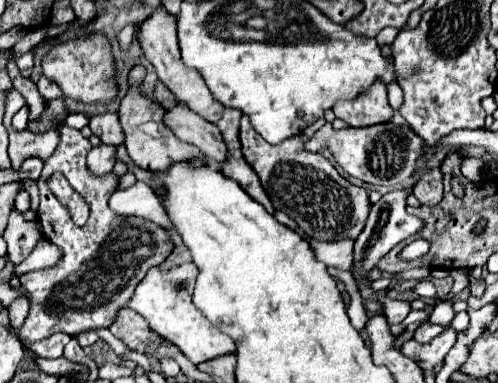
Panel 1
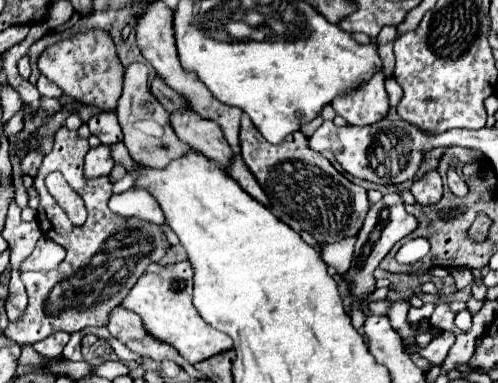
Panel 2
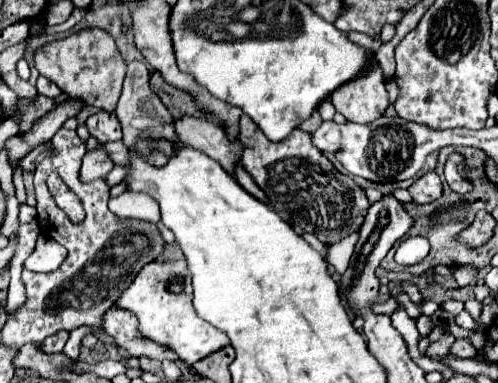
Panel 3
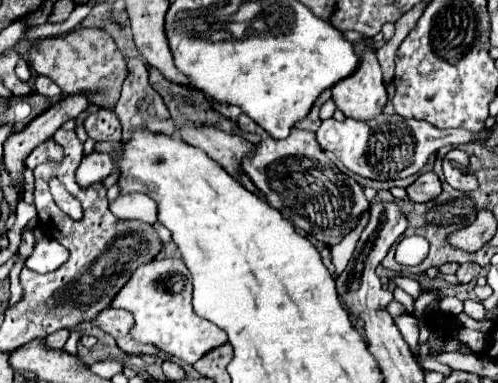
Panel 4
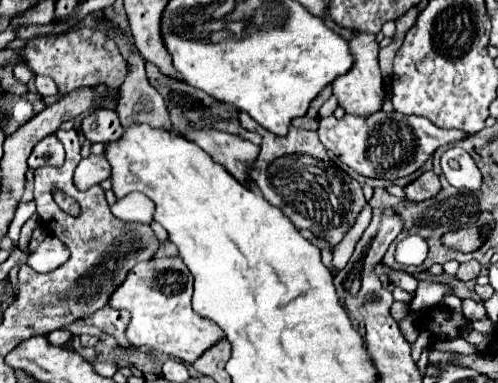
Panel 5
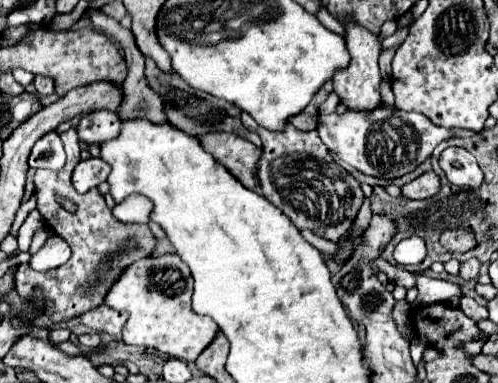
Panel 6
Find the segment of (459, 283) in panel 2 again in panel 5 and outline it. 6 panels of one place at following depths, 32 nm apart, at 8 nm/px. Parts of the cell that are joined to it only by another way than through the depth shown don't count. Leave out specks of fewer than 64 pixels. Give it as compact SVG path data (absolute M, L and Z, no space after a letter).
M464 262L464 264L460 264L460 270L458 270L458 278L460 280L474 280L474 278L478 278L478 274L480 274L480 264L478 262Z

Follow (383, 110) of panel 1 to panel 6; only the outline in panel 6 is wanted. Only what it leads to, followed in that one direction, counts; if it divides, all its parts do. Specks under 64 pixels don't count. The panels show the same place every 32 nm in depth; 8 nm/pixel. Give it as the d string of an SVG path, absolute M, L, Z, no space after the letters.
M352 16L346 18L346 22L340 22L344 28L344 40L346 48L350 52L350 64L342 70L336 70L334 74L334 92L340 96L340 100L350 108L350 110L372 110L380 106L380 72L378 72L378 56L382 50L380 38L374 32L368 32L360 24L352 24Z

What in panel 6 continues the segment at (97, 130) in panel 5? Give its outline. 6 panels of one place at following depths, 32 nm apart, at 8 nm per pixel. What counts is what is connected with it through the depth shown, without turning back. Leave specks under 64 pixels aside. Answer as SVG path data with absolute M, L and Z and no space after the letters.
M98 110L98 112L90 112L86 116L80 118L78 122L78 138L92 144L92 142L104 142L104 140L112 140L118 136L120 132L120 118L116 112L108 112L108 110Z

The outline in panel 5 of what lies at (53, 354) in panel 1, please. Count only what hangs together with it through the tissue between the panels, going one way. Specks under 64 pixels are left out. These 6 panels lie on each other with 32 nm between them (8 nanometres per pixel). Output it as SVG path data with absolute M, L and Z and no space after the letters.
M60 328L60 330L54 330L54 332L48 334L48 342L54 344L54 346L62 346L62 344L66 344L70 340L70 336L72 334L66 328Z

